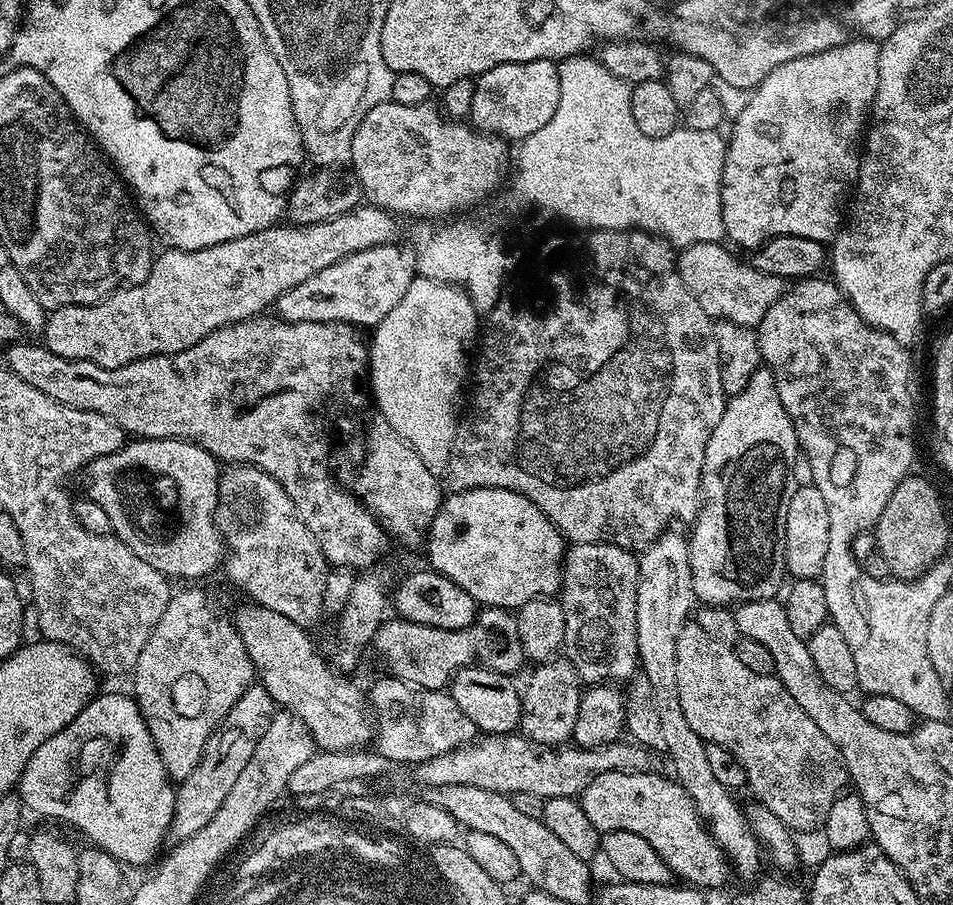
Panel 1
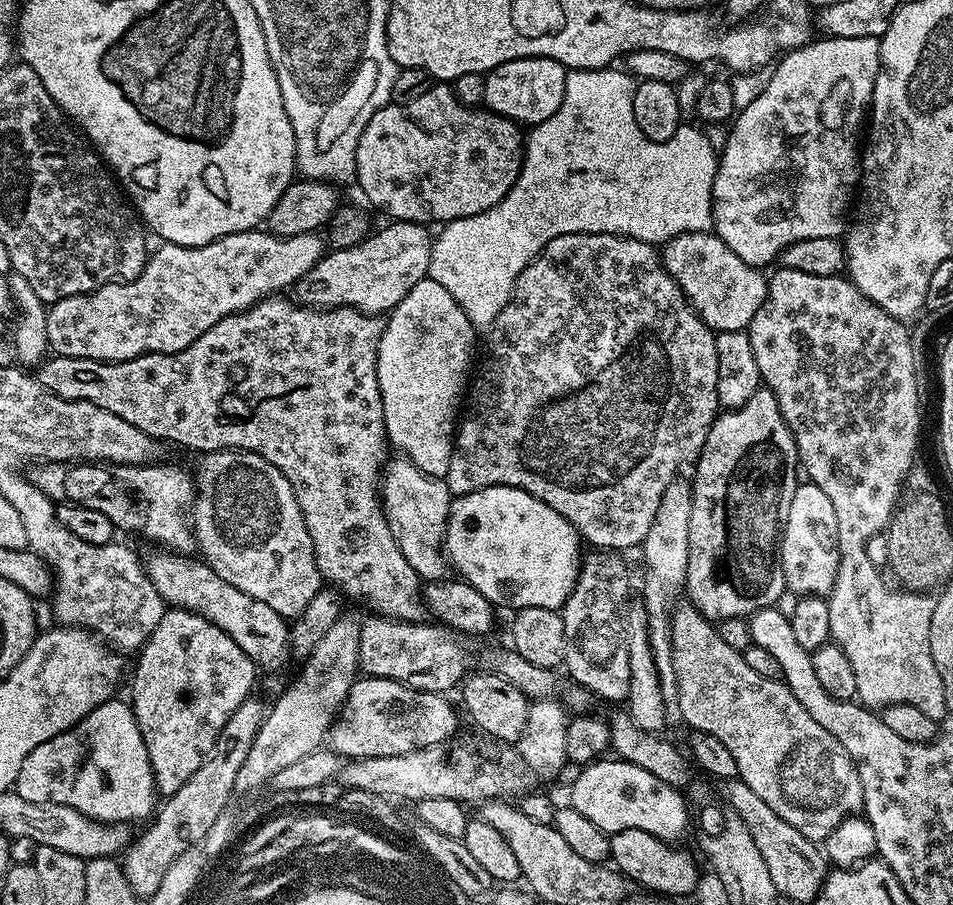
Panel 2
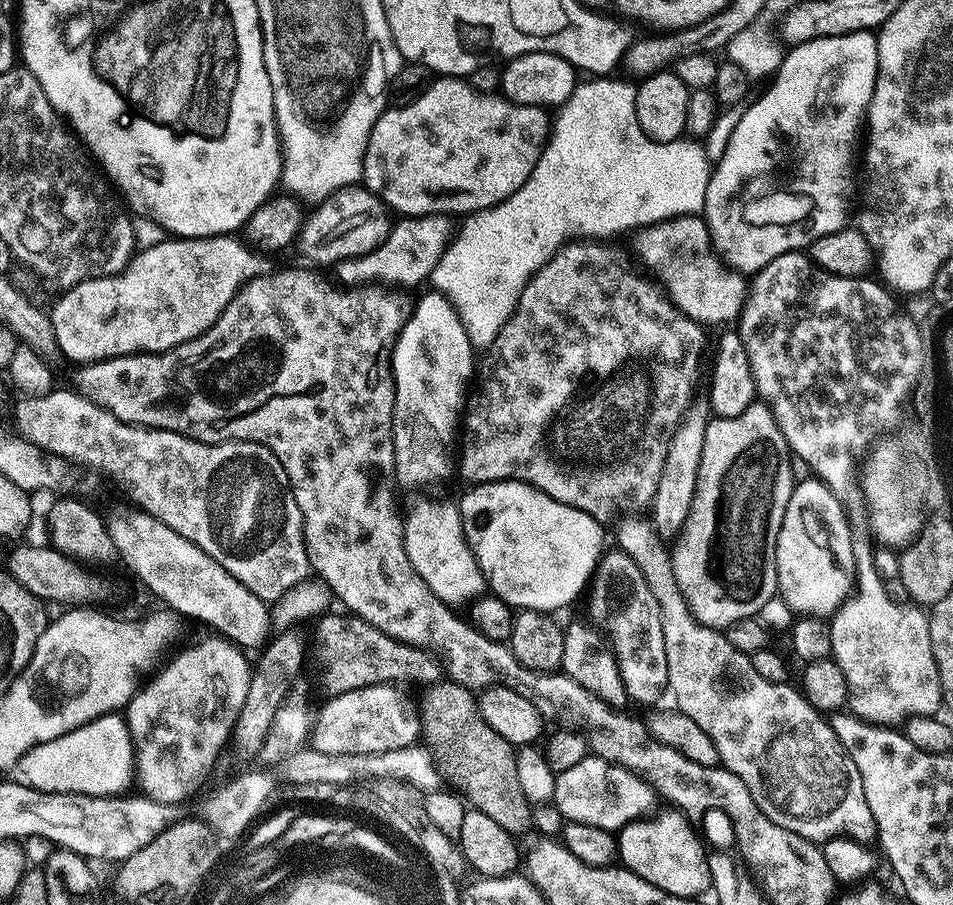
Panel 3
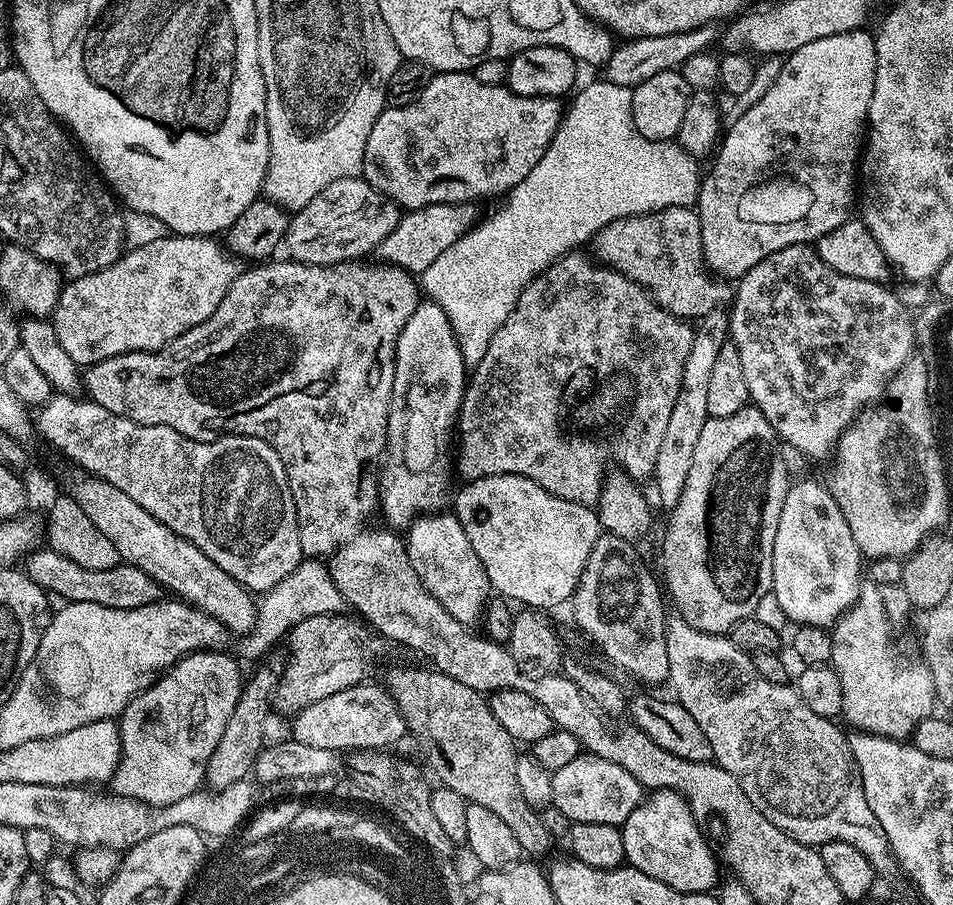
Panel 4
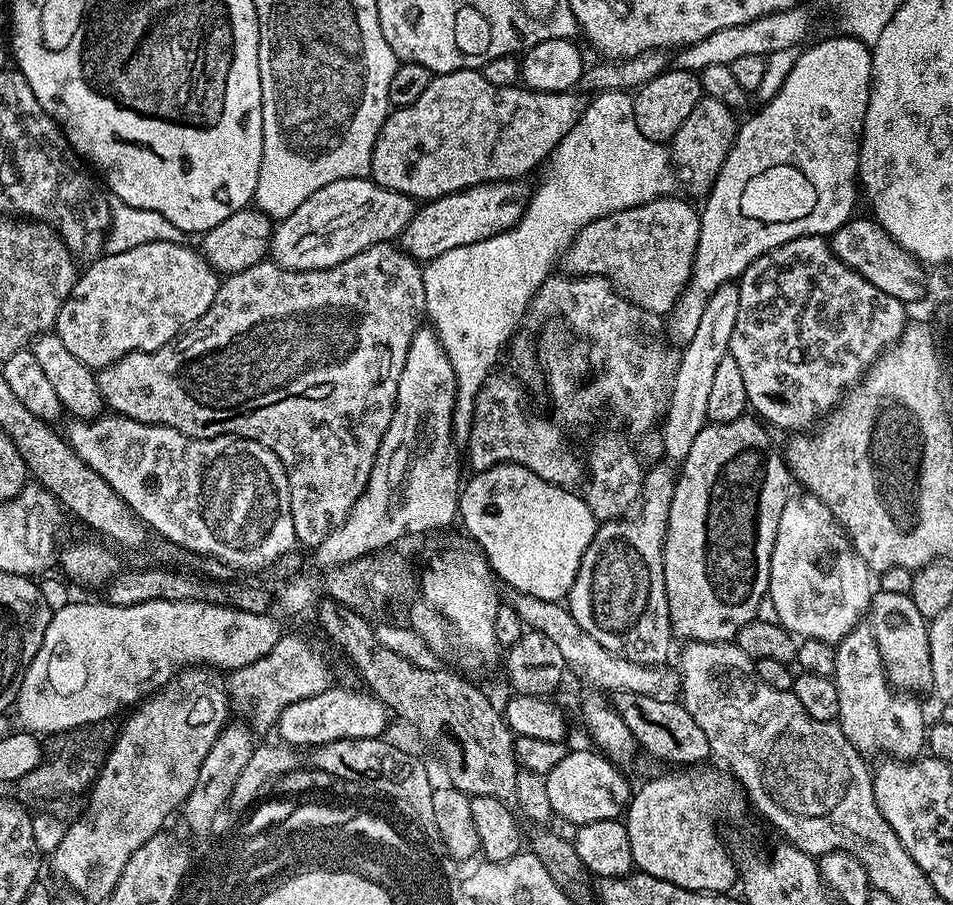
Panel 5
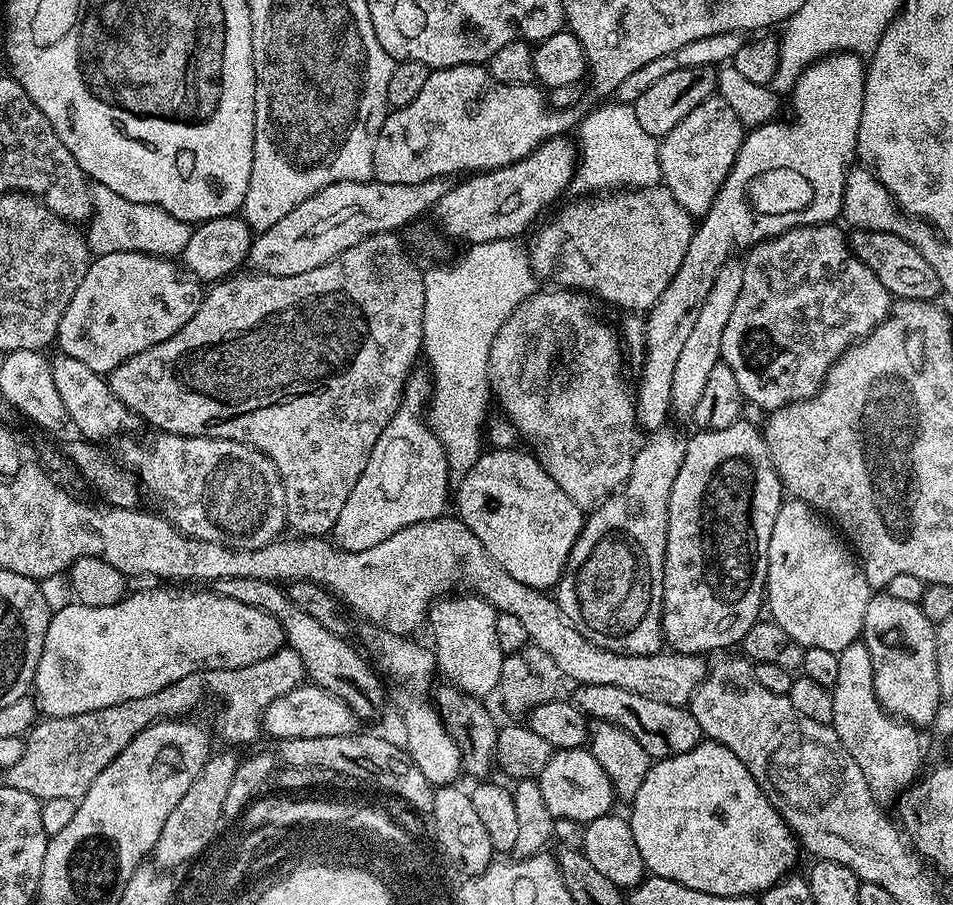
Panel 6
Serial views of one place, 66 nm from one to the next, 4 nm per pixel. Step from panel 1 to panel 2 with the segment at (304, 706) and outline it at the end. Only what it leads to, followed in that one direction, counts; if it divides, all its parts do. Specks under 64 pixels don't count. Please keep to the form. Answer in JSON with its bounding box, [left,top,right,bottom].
[147,550,290,669]

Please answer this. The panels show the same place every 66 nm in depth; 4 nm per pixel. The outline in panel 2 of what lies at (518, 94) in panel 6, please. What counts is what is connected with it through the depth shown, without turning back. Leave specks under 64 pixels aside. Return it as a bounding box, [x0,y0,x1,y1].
[354,82,525,226]

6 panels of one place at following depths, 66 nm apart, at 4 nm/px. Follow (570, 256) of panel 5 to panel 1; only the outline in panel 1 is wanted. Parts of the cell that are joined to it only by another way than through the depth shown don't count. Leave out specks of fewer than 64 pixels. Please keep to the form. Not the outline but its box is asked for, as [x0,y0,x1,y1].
[678,243,786,328]

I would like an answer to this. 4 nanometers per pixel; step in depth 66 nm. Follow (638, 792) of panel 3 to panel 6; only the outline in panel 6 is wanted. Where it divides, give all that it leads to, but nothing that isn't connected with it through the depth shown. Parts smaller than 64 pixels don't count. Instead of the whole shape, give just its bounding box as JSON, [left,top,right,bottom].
[538,747,616,822]

